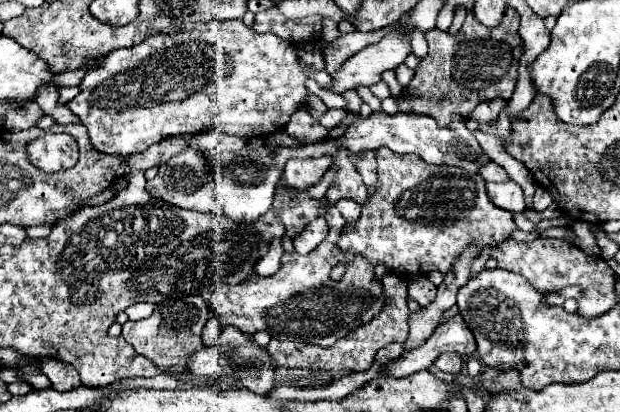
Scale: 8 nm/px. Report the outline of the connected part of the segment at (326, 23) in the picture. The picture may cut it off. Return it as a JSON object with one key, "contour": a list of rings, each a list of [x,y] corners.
{"contour":[[[324,18],[323,20],[323,41],[327,44],[323,44],[321,49],[323,50],[328,44],[333,42],[336,38],[338,38],[341,33],[337,28],[337,24],[331,20],[330,18]]]}

